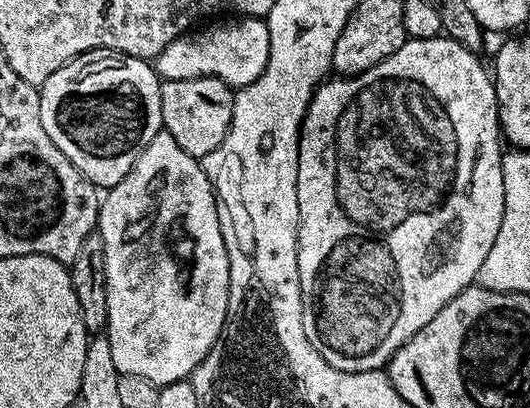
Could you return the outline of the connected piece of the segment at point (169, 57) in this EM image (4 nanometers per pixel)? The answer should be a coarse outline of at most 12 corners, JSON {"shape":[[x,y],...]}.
{"shape":[[254,17],[194,29],[152,60],[163,80],[246,87],[266,67]]}

